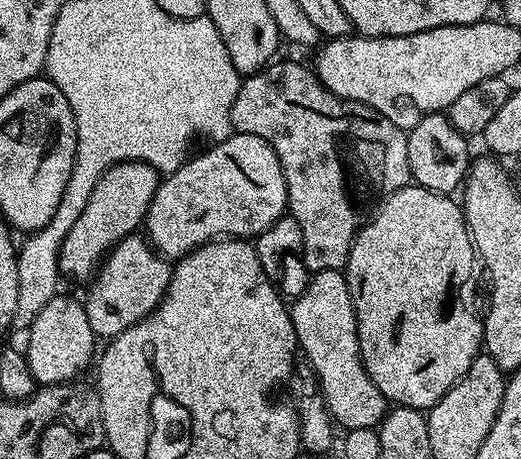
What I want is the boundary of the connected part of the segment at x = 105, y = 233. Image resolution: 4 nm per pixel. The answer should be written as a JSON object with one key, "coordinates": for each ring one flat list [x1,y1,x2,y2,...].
{"coordinates":[[136,160,113,165,93,186,93,194,89,194,89,202,85,202,85,210,81,210,81,218,73,222,73,230,69,230,65,242,62,243,59,255,59,269,62,275,77,279,90,279,98,269,102,259,124,237,132,235,135,228,144,223,147,211,153,202,153,194,157,194,161,183,161,173,151,164,142,164]]}

